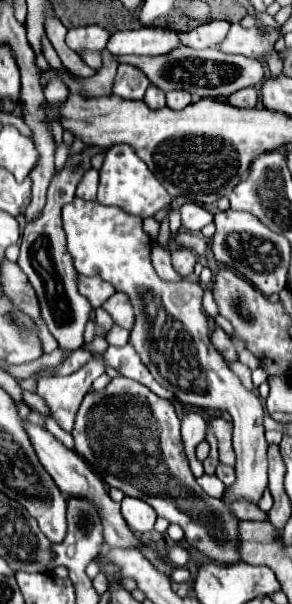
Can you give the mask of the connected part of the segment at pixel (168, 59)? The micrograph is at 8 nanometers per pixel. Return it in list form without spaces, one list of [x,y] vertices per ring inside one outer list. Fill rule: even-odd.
[[[178,46],[162,56],[114,56],[114,60],[118,64],[130,64],[142,70],[146,78],[162,92],[186,90],[200,98],[218,98],[218,96],[230,96],[242,88],[260,88],[262,80],[266,78],[264,66],[256,58],[224,54],[214,48],[194,50],[194,48]]]

